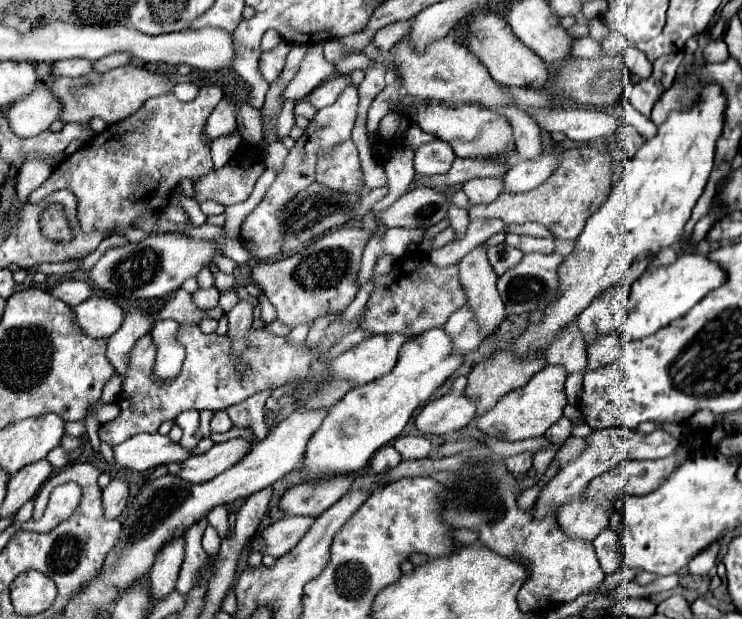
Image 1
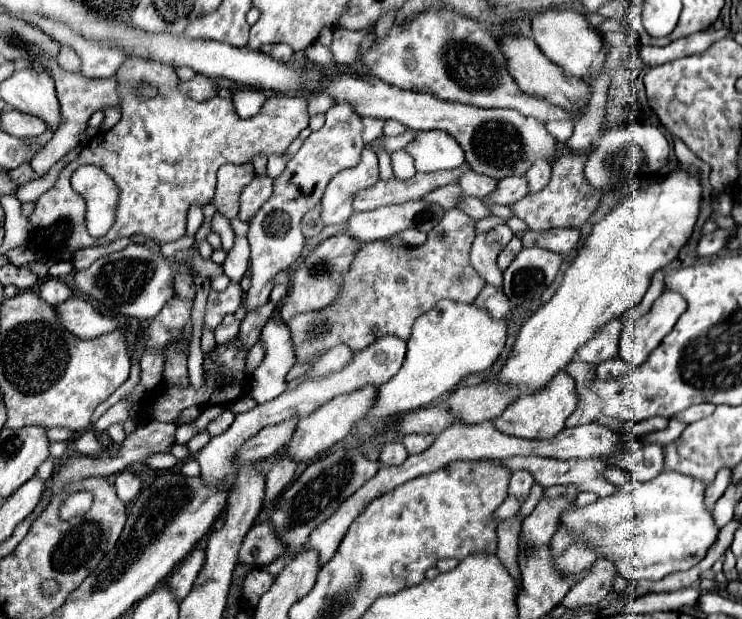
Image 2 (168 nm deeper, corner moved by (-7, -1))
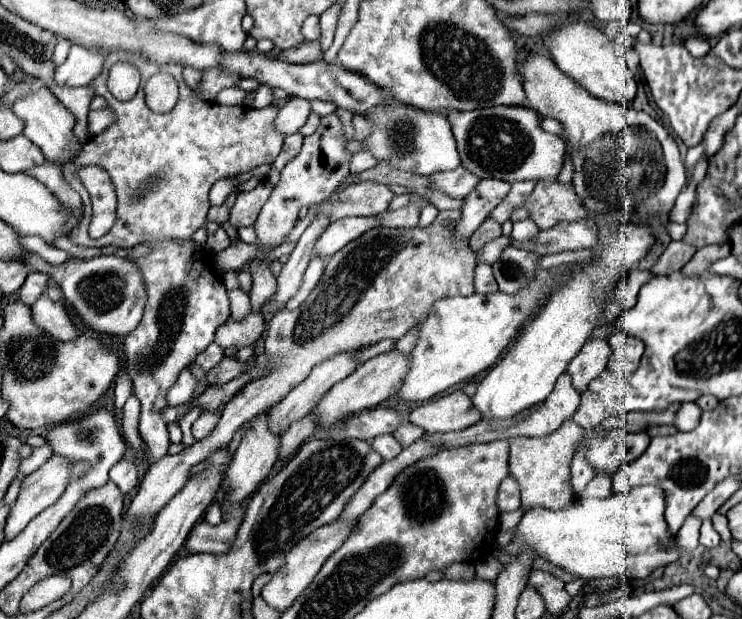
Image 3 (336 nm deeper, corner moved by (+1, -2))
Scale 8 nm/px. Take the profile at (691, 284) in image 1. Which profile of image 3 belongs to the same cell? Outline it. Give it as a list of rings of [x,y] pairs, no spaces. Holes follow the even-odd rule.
[[[615,332],[609,338],[609,346],[611,346],[611,356],[609,356],[609,362],[607,362],[607,370],[615,372],[619,376],[633,374],[639,366],[643,350],[645,350],[643,342],[629,336],[629,334]]]

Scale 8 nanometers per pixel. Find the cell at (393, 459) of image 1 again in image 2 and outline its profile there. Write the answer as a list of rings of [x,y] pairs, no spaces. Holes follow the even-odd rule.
[[[393,441],[393,443],[387,443],[383,449],[381,449],[381,455],[379,455],[379,461],[383,465],[401,465],[405,459],[409,457],[407,449],[403,447],[401,441]]]

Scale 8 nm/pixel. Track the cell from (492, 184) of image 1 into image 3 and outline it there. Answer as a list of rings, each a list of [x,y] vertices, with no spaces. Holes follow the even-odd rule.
[[[463,166],[449,172],[433,172],[429,180],[435,190],[441,190],[443,194],[451,198],[461,198],[461,200],[479,184],[479,178],[467,172],[467,168]]]

